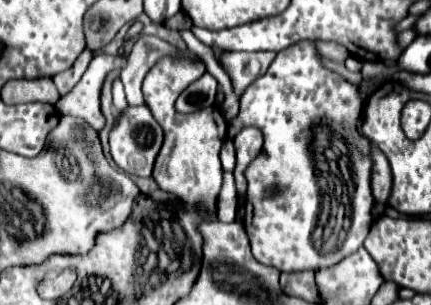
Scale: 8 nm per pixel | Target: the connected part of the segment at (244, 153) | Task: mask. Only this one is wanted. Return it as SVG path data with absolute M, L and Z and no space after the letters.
M247 126L233 138L233 142L235 142L235 152L237 152L237 166L233 174L235 174L239 196L245 196L245 190L247 190L245 170L259 156L263 148L263 134L255 126Z

